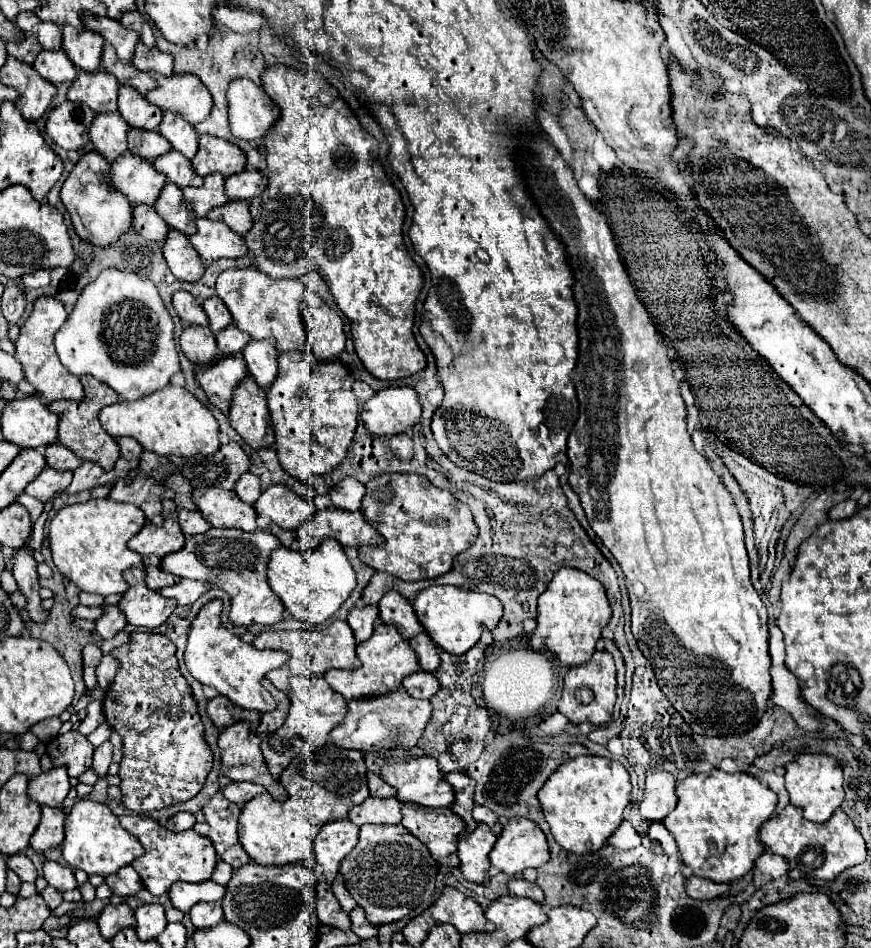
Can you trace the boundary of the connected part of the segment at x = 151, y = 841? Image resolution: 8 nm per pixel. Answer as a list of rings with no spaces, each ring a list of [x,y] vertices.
[[[122,815],[120,823],[144,847],[144,855],[140,859],[136,859],[132,863],[132,867],[136,869],[144,887],[152,895],[168,893],[170,885],[176,881],[202,883],[202,881],[208,881],[212,877],[212,871],[218,863],[218,857],[216,857],[216,851],[212,847],[212,841],[208,837],[202,837],[192,829],[182,831],[182,833],[172,833],[172,831],[160,827],[154,819],[146,819],[146,817],[138,817],[138,815]]]

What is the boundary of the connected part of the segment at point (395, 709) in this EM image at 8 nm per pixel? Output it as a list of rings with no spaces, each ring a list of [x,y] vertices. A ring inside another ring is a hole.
[[[418,669],[416,673],[408,675],[402,681],[404,687],[400,687],[394,693],[382,695],[382,697],[372,697],[372,699],[356,699],[348,703],[348,715],[344,723],[332,729],[330,739],[334,745],[342,749],[358,749],[358,751],[382,751],[382,749],[412,749],[432,717],[432,705],[430,699],[432,695],[438,693],[440,683],[434,677],[434,673]],[[418,697],[418,699],[416,699]]]

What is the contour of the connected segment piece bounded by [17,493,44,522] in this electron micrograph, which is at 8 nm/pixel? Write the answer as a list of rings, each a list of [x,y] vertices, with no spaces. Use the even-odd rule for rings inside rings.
[[[23,493],[22,495],[20,495],[20,497],[18,497],[17,502],[26,507],[26,509],[30,513],[30,517],[33,522],[35,522],[39,518],[44,508],[43,502],[25,493]]]

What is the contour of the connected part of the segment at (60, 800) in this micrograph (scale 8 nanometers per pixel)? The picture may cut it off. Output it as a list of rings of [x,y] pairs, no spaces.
[[[56,767],[48,773],[40,773],[38,777],[32,777],[28,783],[28,799],[32,799],[38,805],[62,807],[68,791],[70,791],[70,783],[64,767]]]

